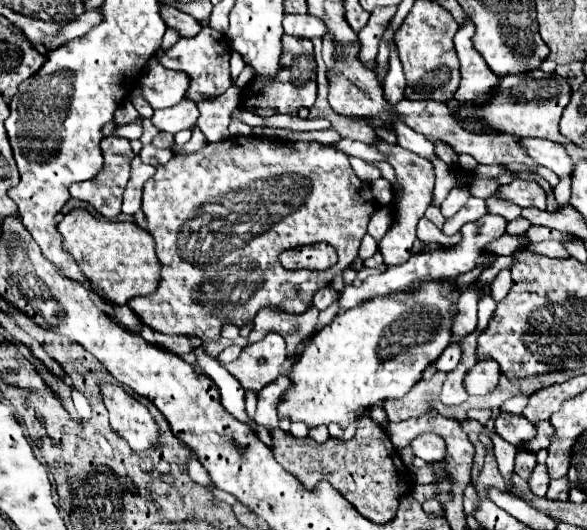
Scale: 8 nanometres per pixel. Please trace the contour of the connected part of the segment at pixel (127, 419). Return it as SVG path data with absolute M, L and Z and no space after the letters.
M100 384L100 392L110 414L112 430L128 442L132 452L140 454L158 446L158 424L142 402L116 384Z

